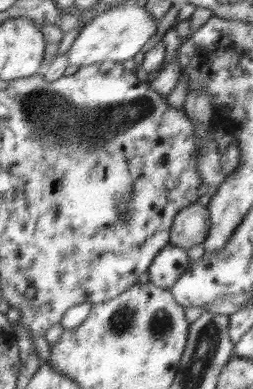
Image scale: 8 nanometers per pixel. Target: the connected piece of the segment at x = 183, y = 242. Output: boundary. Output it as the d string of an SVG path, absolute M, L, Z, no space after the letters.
M199 202L178 211L170 227L170 243L184 249L192 249L206 241L210 231L208 208Z

